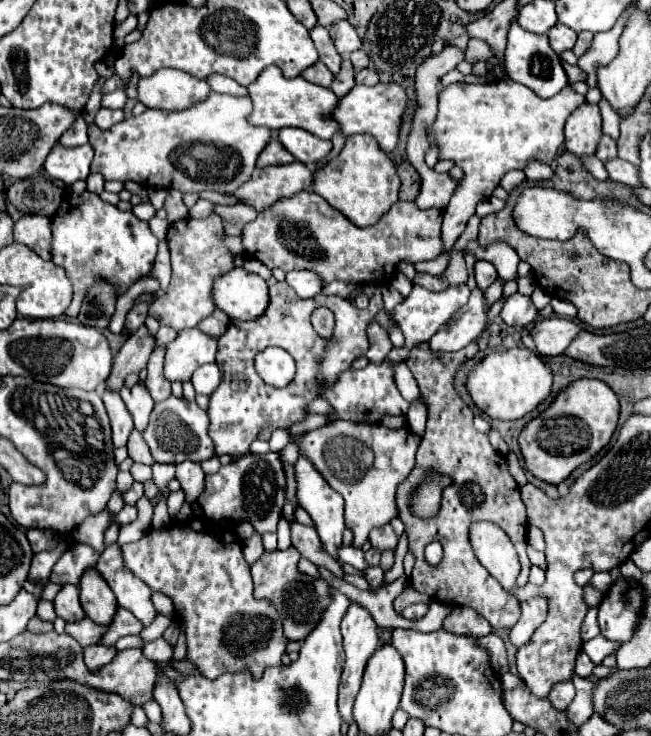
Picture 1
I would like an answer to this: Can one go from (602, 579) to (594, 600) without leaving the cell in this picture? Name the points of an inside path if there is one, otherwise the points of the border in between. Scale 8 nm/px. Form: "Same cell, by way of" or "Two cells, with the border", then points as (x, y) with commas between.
Two cells, with the border (588, 583), (590, 584), (590, 586), (592, 586), (592, 588), (595, 588), (596, 590), (598, 590), (598, 592), (602, 592), (602, 594), (604, 595)

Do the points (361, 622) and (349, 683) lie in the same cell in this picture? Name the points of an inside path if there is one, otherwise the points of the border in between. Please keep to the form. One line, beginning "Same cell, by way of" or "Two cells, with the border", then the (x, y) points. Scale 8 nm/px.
Same cell, by way of (361, 654)

